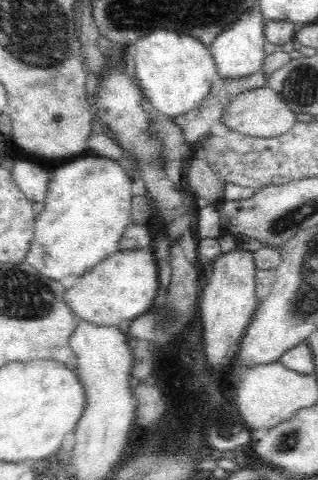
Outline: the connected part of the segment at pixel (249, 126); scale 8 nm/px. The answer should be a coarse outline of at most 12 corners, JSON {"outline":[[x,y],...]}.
{"outline":[[266,85],[239,93],[221,123],[271,138],[295,125],[295,113]]}

